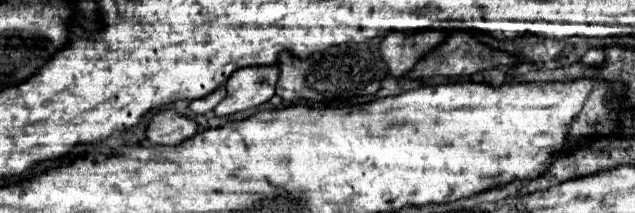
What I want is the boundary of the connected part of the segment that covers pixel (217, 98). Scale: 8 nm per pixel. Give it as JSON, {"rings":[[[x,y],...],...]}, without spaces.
{"rings":[[[219,86],[219,90],[207,94],[207,98],[191,100],[191,102],[189,102],[189,110],[191,110],[193,114],[209,114],[223,98],[225,98],[225,86]]]}

